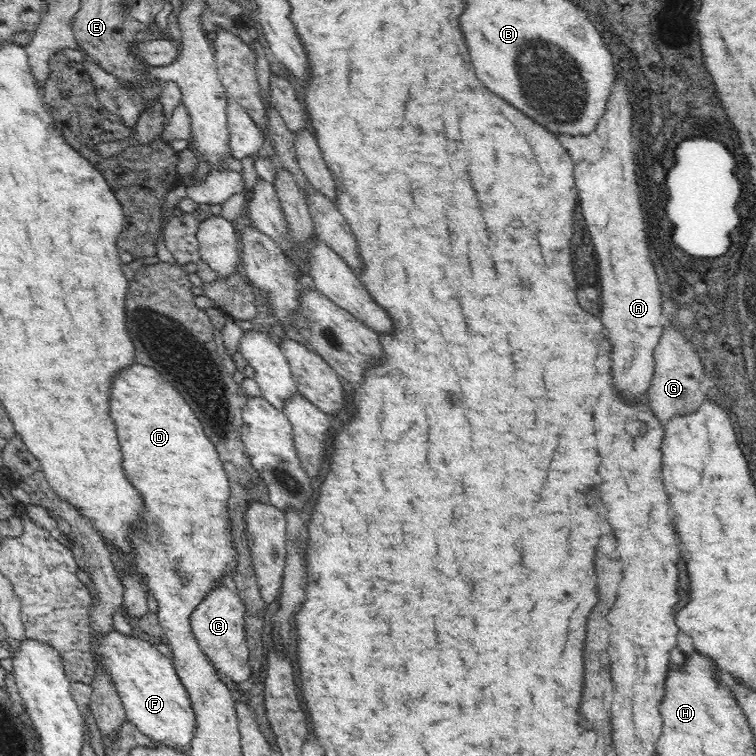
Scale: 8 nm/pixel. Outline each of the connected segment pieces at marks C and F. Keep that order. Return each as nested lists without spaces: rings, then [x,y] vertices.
[[[224,584],[216,586],[204,597],[204,600],[192,613],[192,630],[200,642],[200,648],[212,662],[217,672],[226,674],[234,682],[249,682],[251,663],[249,662],[249,644],[245,631],[245,612],[247,606],[242,598]]]
[[[113,626],[108,632],[92,631],[90,638],[94,662],[104,669],[114,685],[128,720],[160,745],[188,752],[195,734],[196,716],[172,659],[160,652],[157,645],[132,634],[121,633]]]

